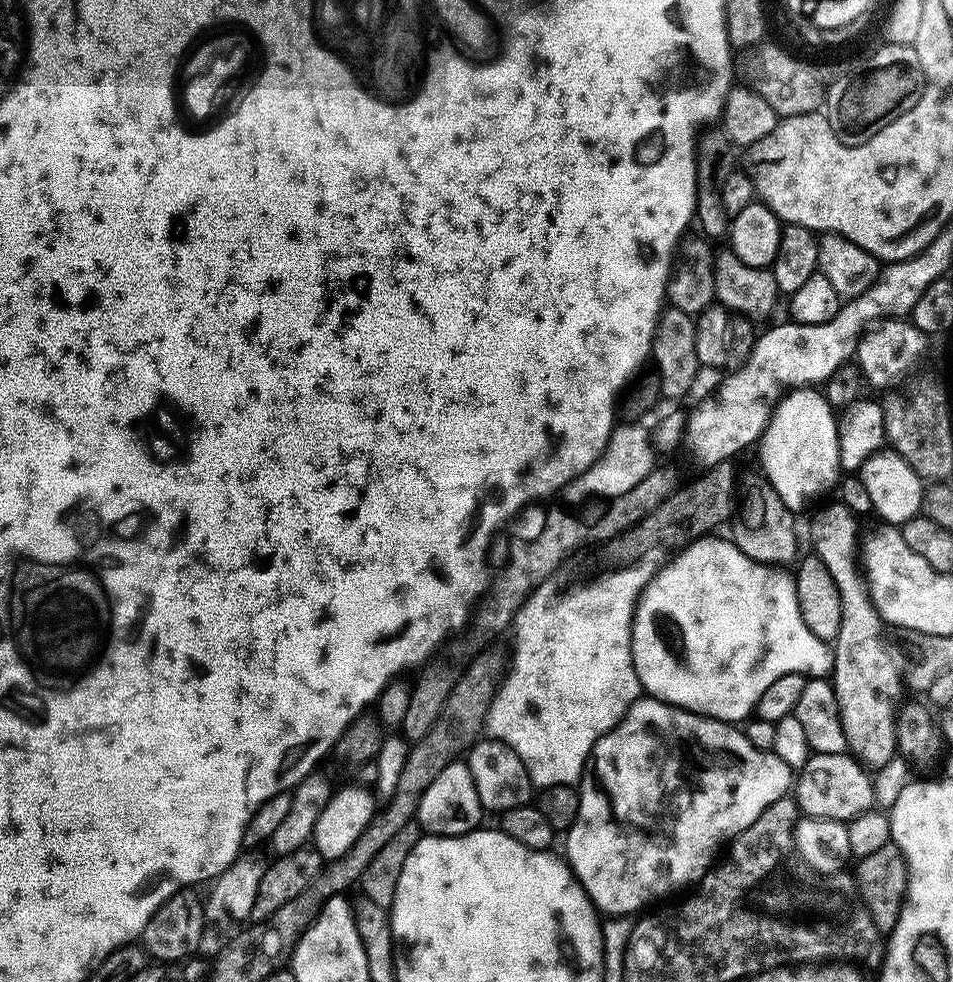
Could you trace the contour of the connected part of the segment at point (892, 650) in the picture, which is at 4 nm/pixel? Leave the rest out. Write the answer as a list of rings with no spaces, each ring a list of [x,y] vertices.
[[[833,502],[833,504],[828,504],[825,508],[820,508],[812,516],[812,525],[809,526],[808,532],[812,535],[812,544],[814,547],[814,554],[822,562],[826,562],[826,570],[830,570],[830,578],[834,578],[834,582],[838,586],[838,594],[842,594],[842,626],[838,630],[838,638],[834,642],[834,659],[832,662],[832,671],[830,673],[830,679],[832,682],[832,689],[836,691],[836,697],[840,703],[840,721],[844,727],[844,733],[846,734],[849,742],[849,747],[854,753],[857,760],[864,765],[865,768],[869,770],[875,770],[875,768],[884,768],[892,760],[892,755],[897,755],[898,752],[898,712],[896,716],[896,704],[892,699],[895,696],[900,696],[906,691],[906,673],[910,668],[910,661],[904,657],[904,652],[900,649],[900,644],[896,640],[891,640],[890,637],[884,633],[884,628],[886,629],[886,621],[882,615],[881,609],[879,607],[875,608],[872,605],[872,600],[874,601],[873,593],[870,591],[869,581],[866,579],[865,573],[862,571],[860,573],[860,568],[856,565],[856,548],[861,547],[862,535],[860,536],[860,524],[861,521],[858,519],[855,512],[851,512],[850,509],[839,502]]]

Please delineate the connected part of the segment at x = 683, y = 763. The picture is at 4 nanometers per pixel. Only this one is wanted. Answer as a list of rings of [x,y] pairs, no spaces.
[[[641,698],[634,701],[628,707],[628,713],[623,716],[598,742],[592,747],[590,766],[584,769],[583,776],[578,781],[580,805],[578,806],[578,818],[574,826],[566,833],[568,839],[567,863],[570,865],[576,879],[586,890],[601,913],[612,918],[628,918],[639,908],[660,900],[663,896],[671,894],[675,888],[684,888],[687,884],[695,885],[703,880],[704,873],[713,867],[717,859],[716,851],[723,849],[726,842],[736,839],[742,830],[752,828],[755,820],[767,810],[768,807],[779,805],[780,801],[789,795],[794,784],[793,769],[782,762],[773,751],[763,752],[745,738],[743,731],[735,723],[726,720],[715,720],[709,716],[699,716],[697,712],[687,712],[685,708],[677,708],[674,704],[663,704],[660,700]]]

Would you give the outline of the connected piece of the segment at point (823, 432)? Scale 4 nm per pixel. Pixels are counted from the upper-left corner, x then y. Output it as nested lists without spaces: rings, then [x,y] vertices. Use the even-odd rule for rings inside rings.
[[[811,387],[799,388],[787,393],[781,399],[777,409],[772,414],[772,421],[768,429],[758,441],[760,448],[760,464],[768,475],[767,483],[782,498],[784,503],[793,514],[800,514],[800,511],[807,506],[811,500],[819,498],[823,492],[828,492],[837,487],[842,476],[840,467],[840,434],[838,431],[837,413],[828,405],[827,400],[819,391]]]

